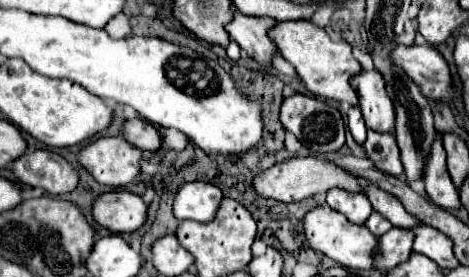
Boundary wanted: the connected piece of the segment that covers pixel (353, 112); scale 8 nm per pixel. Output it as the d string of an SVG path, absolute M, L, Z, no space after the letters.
M351 107L349 109L349 113L347 113L347 125L349 125L349 131L351 131L353 139L357 143L365 143L367 127L365 127L365 121L363 121L363 115L361 115L359 107Z

